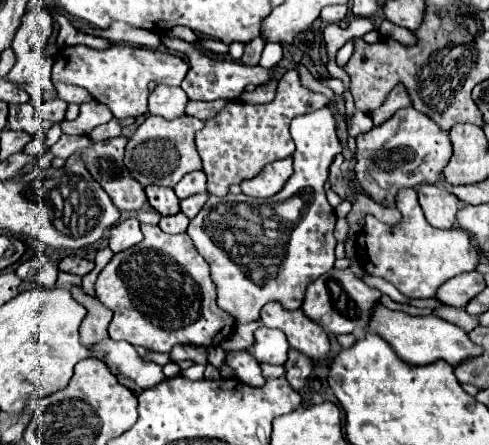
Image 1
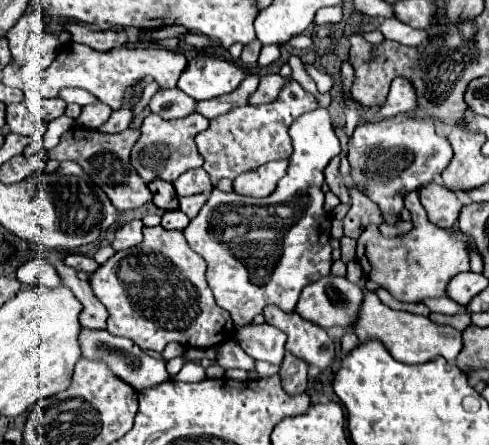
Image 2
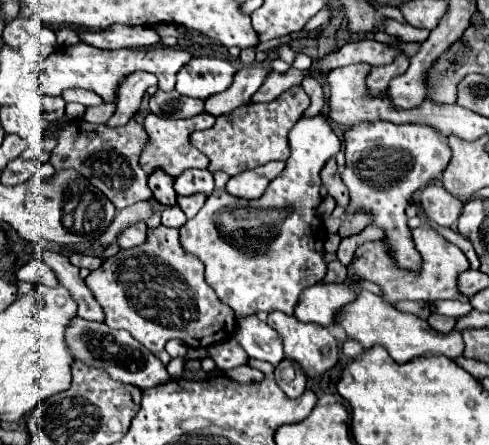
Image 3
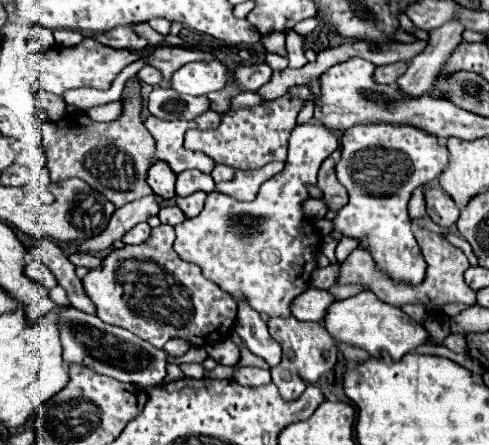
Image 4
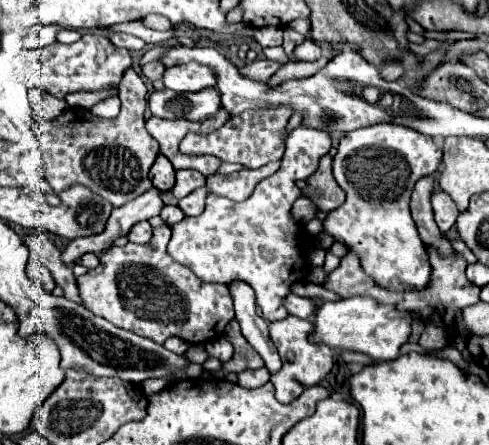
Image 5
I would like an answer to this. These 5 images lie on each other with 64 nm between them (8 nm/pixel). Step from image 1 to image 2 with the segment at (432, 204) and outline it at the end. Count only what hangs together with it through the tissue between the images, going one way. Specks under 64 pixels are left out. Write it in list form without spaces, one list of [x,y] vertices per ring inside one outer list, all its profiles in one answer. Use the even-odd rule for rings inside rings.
[[[426,184],[418,190],[420,202],[428,214],[428,220],[440,228],[452,228],[462,210],[456,194],[442,184]]]

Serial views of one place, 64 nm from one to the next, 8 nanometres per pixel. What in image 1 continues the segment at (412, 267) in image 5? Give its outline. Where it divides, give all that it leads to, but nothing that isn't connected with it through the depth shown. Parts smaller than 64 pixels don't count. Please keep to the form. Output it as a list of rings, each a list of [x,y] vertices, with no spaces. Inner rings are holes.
[[[414,108],[398,110],[390,120],[380,126],[374,126],[372,132],[356,138],[358,154],[356,154],[356,178],[366,192],[382,202],[384,206],[392,206],[396,192],[400,188],[418,186],[418,184],[434,184],[442,174],[444,166],[452,156],[452,142],[448,132],[440,130],[426,114]],[[362,146],[376,146],[372,150],[364,150]],[[366,154],[374,154],[368,156]]]

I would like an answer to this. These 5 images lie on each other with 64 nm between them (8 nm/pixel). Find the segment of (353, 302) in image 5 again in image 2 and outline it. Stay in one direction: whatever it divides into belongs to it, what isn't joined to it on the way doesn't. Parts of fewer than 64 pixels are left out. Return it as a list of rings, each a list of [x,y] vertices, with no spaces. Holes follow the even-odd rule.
[[[357,260],[347,263],[347,278],[351,282],[358,284],[364,290],[364,304],[362,304],[362,312],[360,318],[356,322],[356,326],[352,328],[358,338],[364,342],[368,338],[378,338],[384,342],[384,346],[388,348],[388,352],[404,364],[424,364],[430,362],[438,356],[444,356],[446,360],[456,360],[456,356],[460,354],[460,350],[464,348],[462,342],[462,332],[452,328],[452,326],[442,326],[432,322],[426,316],[416,316],[410,312],[402,312],[402,310],[392,310],[388,306],[384,306],[380,302],[380,298],[370,292],[365,286],[367,277],[363,273]]]

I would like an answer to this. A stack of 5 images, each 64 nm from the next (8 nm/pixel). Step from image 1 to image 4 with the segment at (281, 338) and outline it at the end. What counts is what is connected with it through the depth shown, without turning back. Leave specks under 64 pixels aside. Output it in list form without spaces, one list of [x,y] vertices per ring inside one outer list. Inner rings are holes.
[[[248,304],[238,306],[238,318],[236,318],[236,334],[244,340],[246,348],[264,358],[270,366],[276,366],[282,358],[280,344],[270,336],[266,322],[260,318],[260,314]]]

